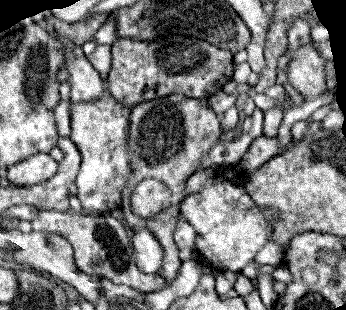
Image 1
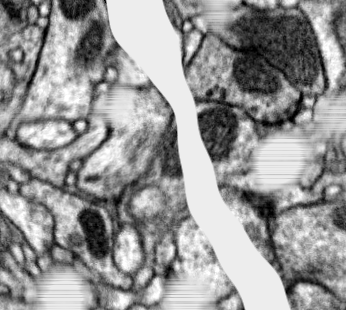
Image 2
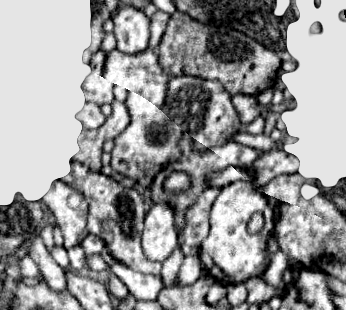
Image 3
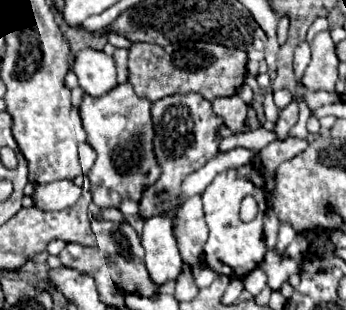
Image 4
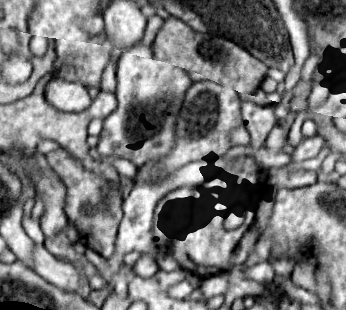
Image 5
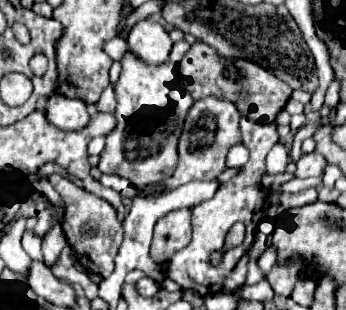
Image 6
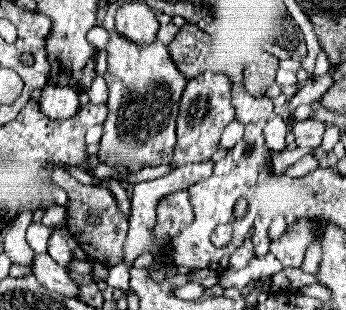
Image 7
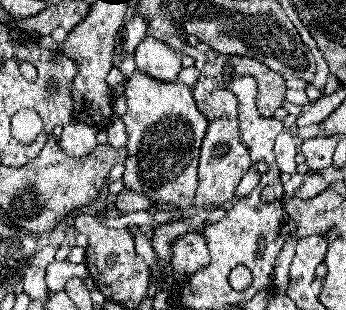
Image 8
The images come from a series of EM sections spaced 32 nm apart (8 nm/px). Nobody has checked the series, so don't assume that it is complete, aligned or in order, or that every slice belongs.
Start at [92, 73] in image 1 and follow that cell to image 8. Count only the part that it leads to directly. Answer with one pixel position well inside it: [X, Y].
[152, 56]

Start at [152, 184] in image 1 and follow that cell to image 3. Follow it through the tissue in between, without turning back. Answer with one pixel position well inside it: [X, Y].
[178, 182]

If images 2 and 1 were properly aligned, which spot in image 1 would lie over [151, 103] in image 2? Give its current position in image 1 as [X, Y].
[106, 111]

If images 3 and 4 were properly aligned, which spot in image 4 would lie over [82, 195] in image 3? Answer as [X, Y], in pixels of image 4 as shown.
[86, 270]

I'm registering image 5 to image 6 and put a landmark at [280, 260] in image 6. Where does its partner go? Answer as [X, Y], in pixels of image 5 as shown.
[279, 242]

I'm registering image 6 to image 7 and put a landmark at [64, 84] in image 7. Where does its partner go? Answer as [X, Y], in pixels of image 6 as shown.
[73, 91]

